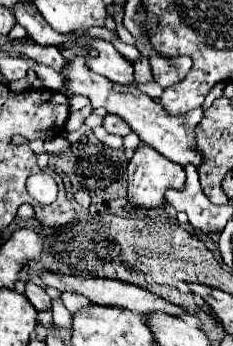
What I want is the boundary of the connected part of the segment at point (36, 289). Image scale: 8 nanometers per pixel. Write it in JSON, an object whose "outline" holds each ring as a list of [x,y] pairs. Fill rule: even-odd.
{"outline":[[[25,279],[25,295],[27,295],[27,299],[31,301],[31,305],[33,305],[37,311],[49,309],[49,305],[51,305],[51,299],[49,299],[49,295],[45,293],[45,289],[39,287],[37,283],[29,281],[29,279]]]}

